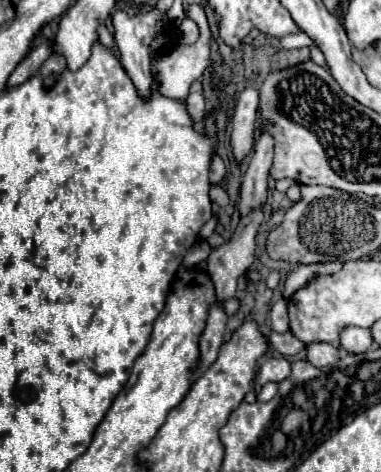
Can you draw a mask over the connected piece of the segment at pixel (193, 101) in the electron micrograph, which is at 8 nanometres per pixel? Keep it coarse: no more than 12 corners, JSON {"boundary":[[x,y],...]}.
{"boundary":[[195,81],[187,107],[195,127],[201,131],[205,115],[203,85]]}

